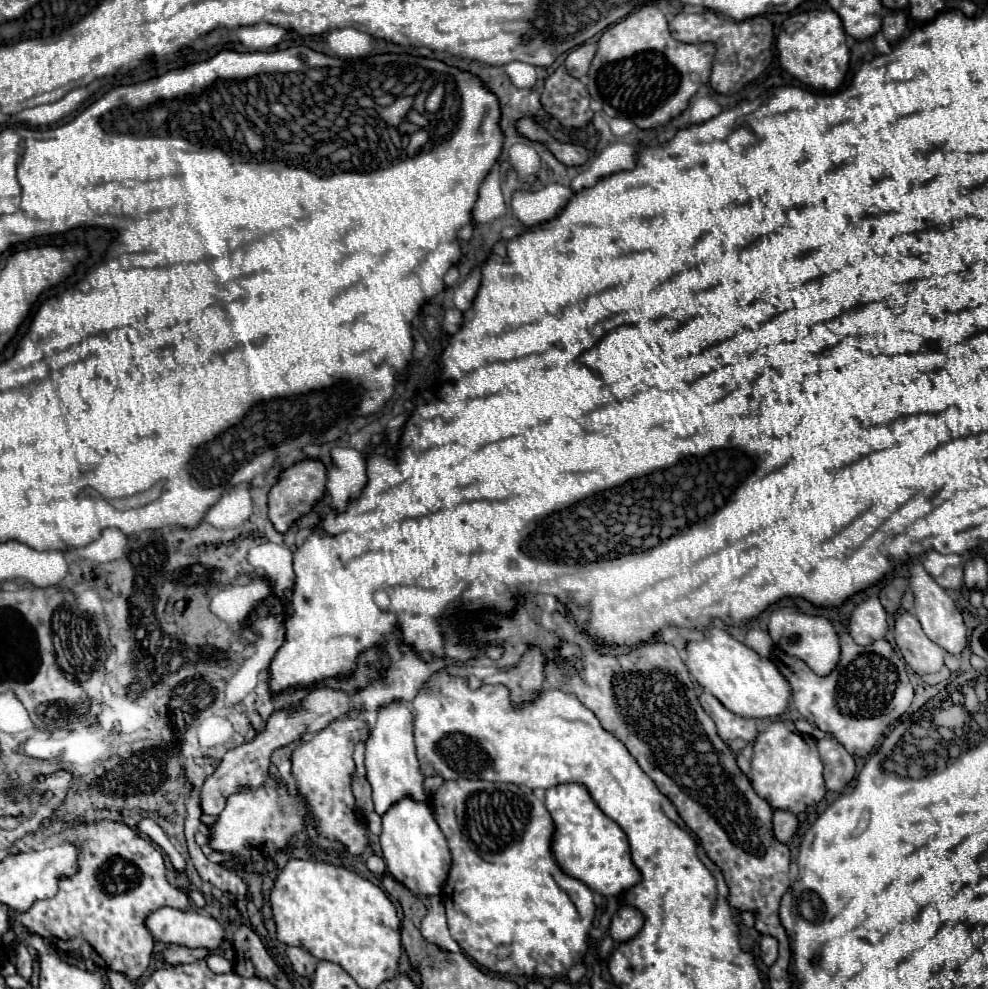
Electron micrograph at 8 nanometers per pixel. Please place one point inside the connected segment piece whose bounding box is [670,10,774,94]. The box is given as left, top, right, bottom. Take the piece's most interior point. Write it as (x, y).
(743, 49)

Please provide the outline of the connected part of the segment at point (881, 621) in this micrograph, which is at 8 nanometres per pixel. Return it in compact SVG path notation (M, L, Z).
M878 598L864 600L850 616L850 636L856 644L866 646L882 640L888 632L888 614Z

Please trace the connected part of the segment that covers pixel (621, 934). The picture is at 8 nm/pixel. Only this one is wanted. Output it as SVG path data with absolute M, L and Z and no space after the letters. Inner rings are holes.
M622 906L612 918L610 936L616 942L626 942L626 940L630 940L630 938L634 938L638 934L642 924L644 924L644 918L636 908Z

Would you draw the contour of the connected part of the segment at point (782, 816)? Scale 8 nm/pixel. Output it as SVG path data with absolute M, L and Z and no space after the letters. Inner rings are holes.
M776 810L774 818L772 818L772 824L774 824L774 836L776 836L776 840L782 842L782 844L786 844L792 838L792 834L794 834L794 830L798 826L798 820L790 812Z

